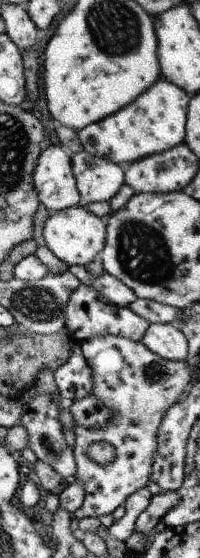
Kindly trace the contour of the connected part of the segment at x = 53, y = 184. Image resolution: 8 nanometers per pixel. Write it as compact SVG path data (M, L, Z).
M48 144L46 150L42 150L33 174L33 185L37 189L38 200L50 213L62 212L82 203L72 158L60 146Z

